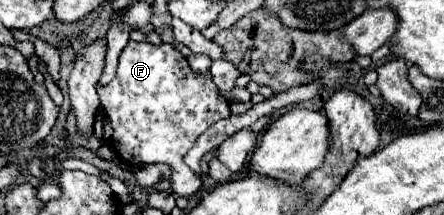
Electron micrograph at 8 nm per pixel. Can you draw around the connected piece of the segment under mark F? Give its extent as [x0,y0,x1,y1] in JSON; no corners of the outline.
[99,40,231,196]

